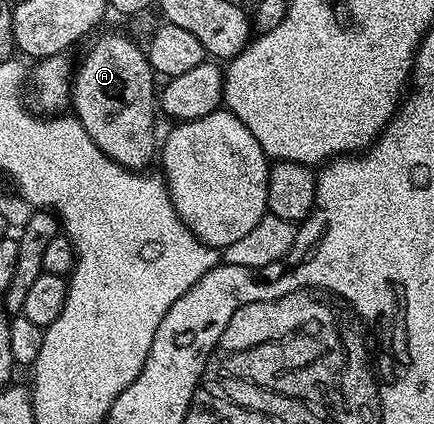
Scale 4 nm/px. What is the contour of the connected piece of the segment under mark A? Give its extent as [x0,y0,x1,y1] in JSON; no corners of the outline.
[70,33,158,171]

